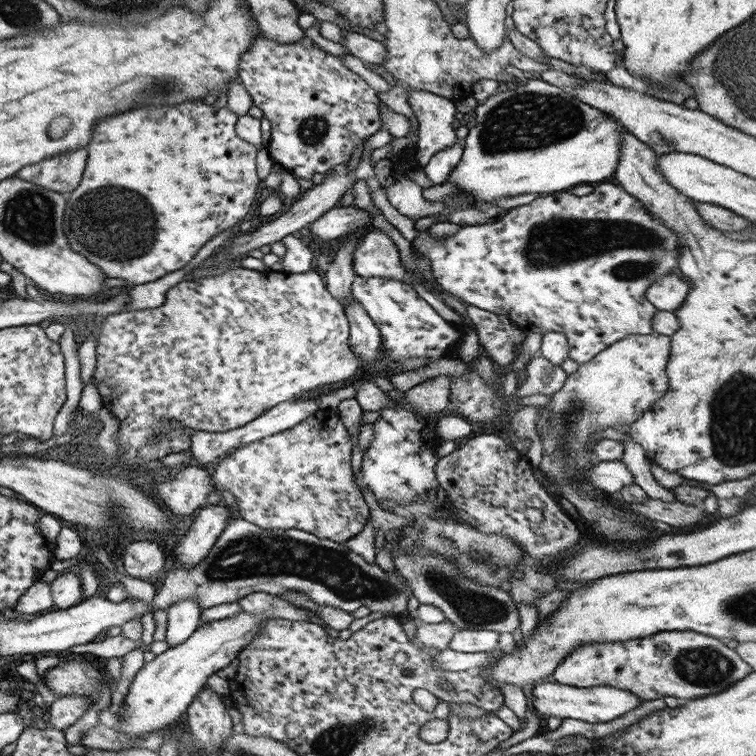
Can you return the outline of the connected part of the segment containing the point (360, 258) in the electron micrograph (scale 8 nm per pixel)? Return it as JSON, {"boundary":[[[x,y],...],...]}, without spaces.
{"boundary":[[[379,228],[366,230],[353,251],[353,272],[362,277],[389,277],[412,284],[414,276],[401,266],[393,241]]]}

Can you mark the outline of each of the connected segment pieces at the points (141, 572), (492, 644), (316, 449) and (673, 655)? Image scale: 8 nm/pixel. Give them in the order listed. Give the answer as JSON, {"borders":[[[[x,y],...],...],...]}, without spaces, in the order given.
{"borders":[[[[135,540],[121,552],[122,568],[133,578],[154,582],[161,579],[167,569],[166,552],[152,540]]],[[[455,630],[447,648],[455,652],[489,652],[501,647],[497,642],[498,632],[491,630]]],[[[317,410],[295,426],[227,452],[227,456],[219,458],[214,465],[211,479],[217,492],[227,491],[234,496],[238,508],[236,516],[259,528],[297,529],[323,540],[344,544],[363,529],[369,518],[369,510],[361,492],[353,483],[349,464],[351,449],[349,434],[334,410]]],[[[693,631],[655,632],[651,636],[623,640],[623,642],[601,642],[601,644],[583,644],[577,646],[567,658],[559,660],[552,677],[555,683],[577,688],[607,686],[627,690],[637,696],[639,702],[657,700],[664,696],[673,696],[679,701],[693,700],[699,696],[717,694],[741,680],[751,672],[751,667],[739,658],[734,649],[725,646],[725,642],[711,636]]]]}

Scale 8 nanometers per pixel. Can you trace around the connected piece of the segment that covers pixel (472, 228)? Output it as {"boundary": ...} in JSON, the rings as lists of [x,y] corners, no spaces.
{"boundary":[[[614,182],[593,184],[591,192],[583,196],[575,196],[569,190],[539,195],[539,197],[531,200],[529,204],[506,210],[491,223],[462,225],[453,235],[445,235],[443,239],[431,237],[426,229],[421,229],[421,231],[415,229],[414,221],[399,214],[389,204],[383,190],[377,189],[370,192],[370,199],[381,210],[381,214],[386,218],[387,222],[392,224],[405,240],[410,242],[414,253],[429,260],[432,275],[442,290],[457,296],[457,298],[461,298],[463,302],[467,302],[467,304],[471,304],[475,308],[481,308],[481,310],[487,310],[487,312],[507,317],[511,324],[515,324],[517,328],[521,328],[524,332],[536,331],[542,336],[547,332],[561,332],[567,341],[568,358],[577,365],[587,363],[607,346],[622,340],[623,336],[649,335],[649,333],[653,332],[651,330],[651,317],[655,315],[657,310],[653,304],[649,304],[645,300],[645,292],[647,292],[649,285],[657,280],[659,276],[665,275],[677,267],[677,251],[679,251],[677,234],[671,232],[667,228],[667,224],[663,224],[661,220],[653,218],[649,212],[645,211],[643,204],[639,200],[631,198],[623,188]]]}

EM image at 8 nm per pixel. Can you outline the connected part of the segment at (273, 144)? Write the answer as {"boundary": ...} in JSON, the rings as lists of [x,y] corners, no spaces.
{"boundary":[[[259,34],[237,61],[236,74],[251,104],[269,121],[271,134],[265,147],[270,160],[293,177],[309,180],[313,174],[346,163],[355,146],[363,144],[381,128],[376,91],[357,73],[349,71],[339,57],[325,53],[305,36],[293,43],[277,43]]]}

